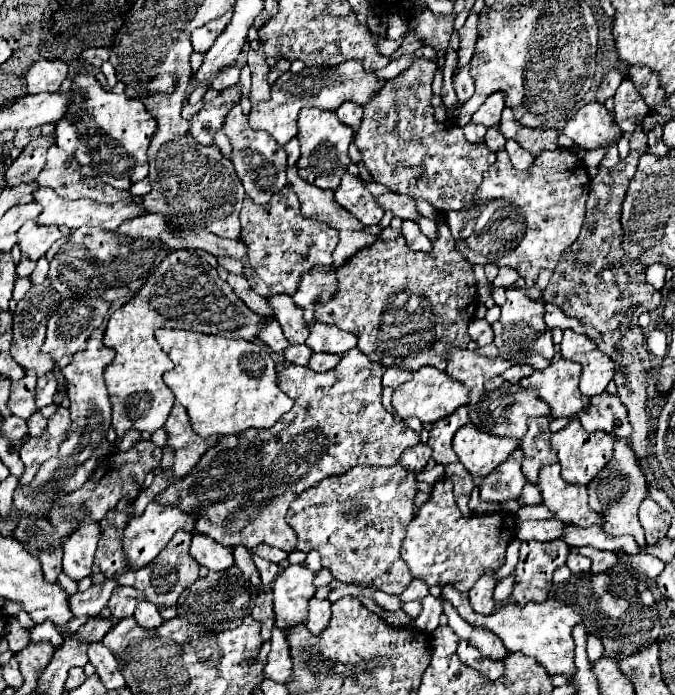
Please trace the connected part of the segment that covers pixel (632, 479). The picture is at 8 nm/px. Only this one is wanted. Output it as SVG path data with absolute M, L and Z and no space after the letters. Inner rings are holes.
M616 439L614 441L612 459L598 473L598 477L594 477L594 481L590 481L588 495L590 495L590 507L598 509L598 513L602 513L606 517L606 525L602 525L606 533L610 533L610 535L632 535L640 547L646 545L644 529L638 521L638 507L648 497L648 485L646 485L644 471L640 469L640 463L638 463L632 447L630 447L630 439Z

